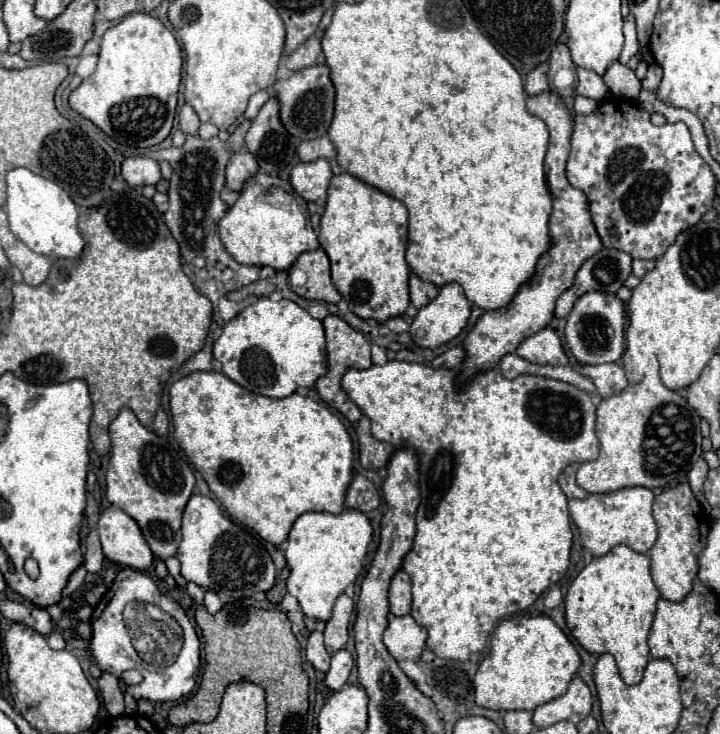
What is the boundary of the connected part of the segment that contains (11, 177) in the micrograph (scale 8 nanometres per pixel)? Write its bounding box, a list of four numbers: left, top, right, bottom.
[6,167,84,259]

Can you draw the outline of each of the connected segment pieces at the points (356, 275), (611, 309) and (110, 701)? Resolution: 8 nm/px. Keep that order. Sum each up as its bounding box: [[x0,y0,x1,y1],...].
[[320,173,410,323],[566,293,624,363],[98,673,124,717]]

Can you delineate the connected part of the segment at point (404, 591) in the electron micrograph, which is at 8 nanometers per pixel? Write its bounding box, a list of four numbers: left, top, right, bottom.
[388,569,412,615]

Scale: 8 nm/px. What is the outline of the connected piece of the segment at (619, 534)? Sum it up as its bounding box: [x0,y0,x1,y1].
[570,487,656,555]

